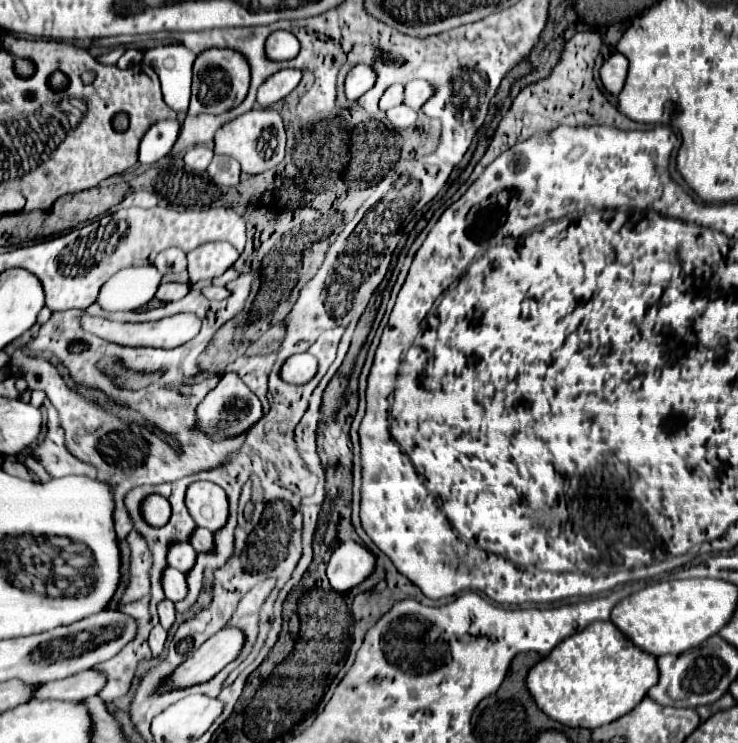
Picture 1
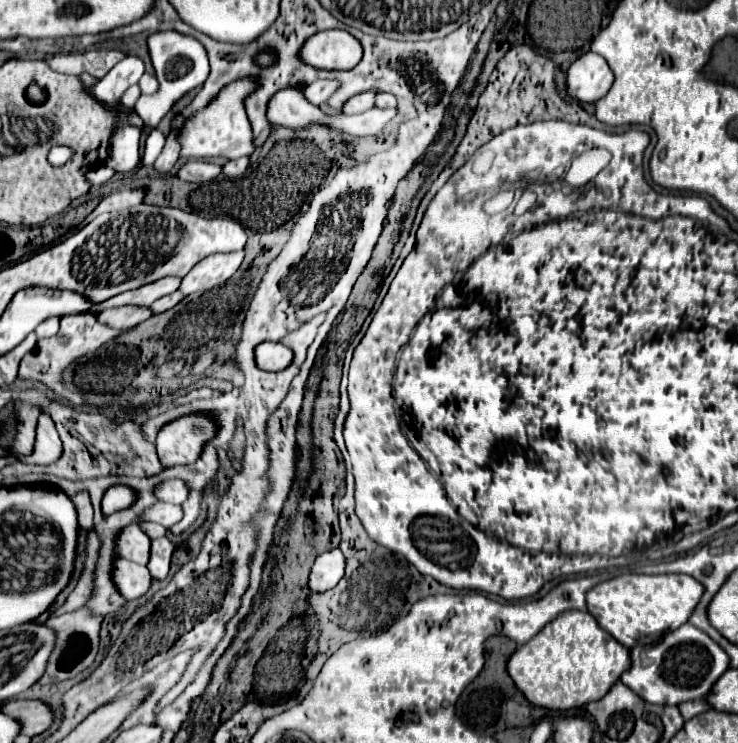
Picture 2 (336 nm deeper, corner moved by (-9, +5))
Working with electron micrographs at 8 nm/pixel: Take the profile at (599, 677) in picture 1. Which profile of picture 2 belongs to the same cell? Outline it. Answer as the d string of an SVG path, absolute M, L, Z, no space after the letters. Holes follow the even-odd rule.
M564 611L562 615L558 615L558 619L554 619L554 623L548 623L530 643L518 647L508 661L508 673L516 687L524 693L524 697L534 705L552 711L568 711L602 699L622 677L622 671L628 669L630 649L626 649L610 633L606 633L588 611Z

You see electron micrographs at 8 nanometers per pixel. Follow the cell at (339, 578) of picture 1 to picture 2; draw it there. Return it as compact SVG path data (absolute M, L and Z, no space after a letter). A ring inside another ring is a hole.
M332 549L332 551L322 553L312 565L310 581L308 581L310 589L314 593L332 589L344 577L344 567L346 567L346 557L340 549Z

